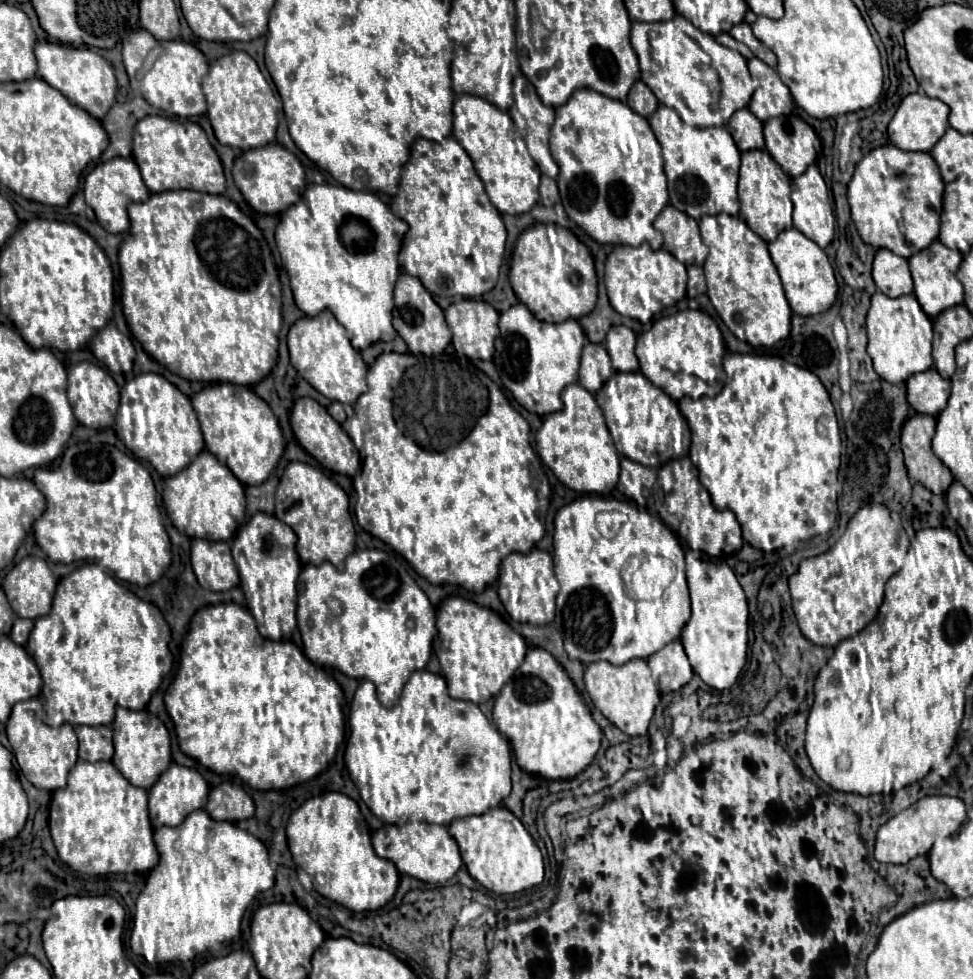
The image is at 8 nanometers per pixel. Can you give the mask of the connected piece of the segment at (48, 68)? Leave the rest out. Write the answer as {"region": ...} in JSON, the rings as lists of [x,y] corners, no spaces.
{"region":[[[41,40],[35,44],[35,58],[39,64],[37,74],[51,86],[55,86],[59,92],[63,92],[71,102],[75,102],[79,108],[87,110],[95,118],[103,118],[109,110],[109,106],[115,100],[117,82],[113,74],[113,66],[99,56],[91,48],[75,48],[67,44],[47,42]]]}

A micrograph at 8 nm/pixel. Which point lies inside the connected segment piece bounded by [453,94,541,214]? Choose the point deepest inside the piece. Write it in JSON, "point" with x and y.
{"point":[510,176]}

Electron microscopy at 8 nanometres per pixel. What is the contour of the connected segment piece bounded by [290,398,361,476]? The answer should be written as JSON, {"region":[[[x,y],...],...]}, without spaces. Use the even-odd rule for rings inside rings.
{"region":[[[299,398],[293,406],[290,413],[290,423],[297,442],[325,468],[331,468],[331,472],[337,474],[347,474],[347,476],[355,476],[361,468],[361,458],[359,452],[353,444],[353,440],[349,438],[349,434],[339,426],[339,422],[335,422],[331,418],[331,414],[313,398]]]}

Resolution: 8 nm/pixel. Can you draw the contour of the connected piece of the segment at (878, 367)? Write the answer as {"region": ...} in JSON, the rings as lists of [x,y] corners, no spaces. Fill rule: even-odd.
{"region":[[[877,290],[871,296],[871,306],[867,312],[867,336],[867,352],[873,360],[873,368],[881,378],[887,378],[887,382],[905,382],[911,374],[923,372],[933,364],[933,324],[913,294],[889,298]]]}

